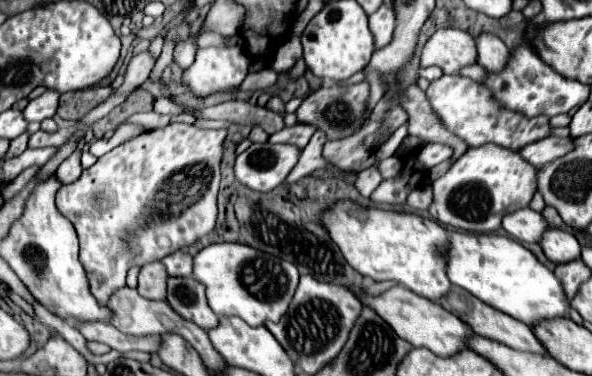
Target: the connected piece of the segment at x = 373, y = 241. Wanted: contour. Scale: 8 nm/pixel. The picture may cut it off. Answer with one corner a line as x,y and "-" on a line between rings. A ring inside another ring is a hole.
340,200
322,210
320,220
346,262
362,276
374,280
396,280
408,290
434,302
450,290
446,260
440,248
446,244
448,234
434,220
396,210
362,208
352,200

